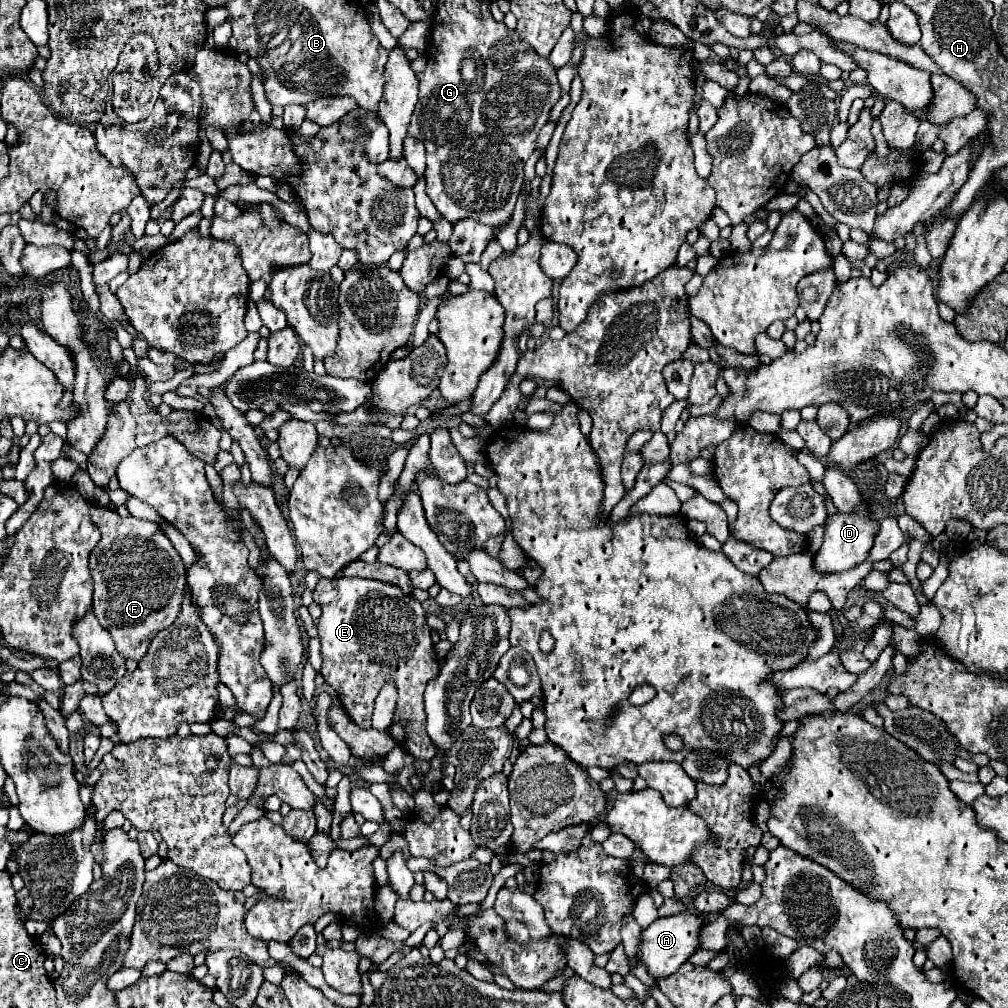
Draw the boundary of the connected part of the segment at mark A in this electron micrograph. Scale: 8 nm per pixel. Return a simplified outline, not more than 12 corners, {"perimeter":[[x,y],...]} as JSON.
{"perimeter":[[688,911],[642,931],[640,963],[654,979],[700,949],[704,919]]}

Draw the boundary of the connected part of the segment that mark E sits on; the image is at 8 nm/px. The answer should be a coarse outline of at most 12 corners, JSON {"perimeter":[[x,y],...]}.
{"perimeter":[[320,579],[320,673],[370,729],[394,679],[390,735],[430,761],[424,689],[440,665],[398,587]]}

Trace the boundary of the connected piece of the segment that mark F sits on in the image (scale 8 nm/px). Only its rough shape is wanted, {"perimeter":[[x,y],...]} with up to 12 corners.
{"perimeter":[[92,507],[92,611],[140,661],[186,565],[156,523]]}

